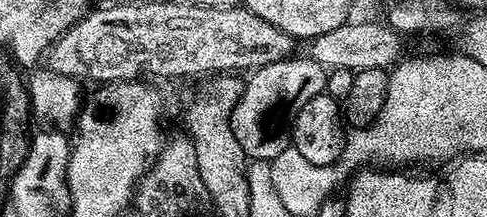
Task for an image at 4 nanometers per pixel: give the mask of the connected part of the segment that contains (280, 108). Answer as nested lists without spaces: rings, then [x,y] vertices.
[[[288,58],[256,68],[246,77],[243,93],[235,107],[233,123],[237,140],[251,160],[271,161],[281,154],[281,150],[292,147],[290,135],[275,136],[286,129],[292,119],[309,102],[309,98],[324,95],[327,86],[328,69],[309,58],[295,60]]]

